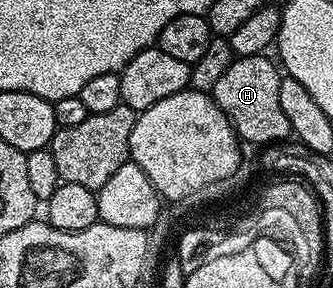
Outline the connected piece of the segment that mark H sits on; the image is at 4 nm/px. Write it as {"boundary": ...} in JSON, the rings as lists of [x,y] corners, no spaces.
{"boundary":[[[265,54],[236,57],[223,71],[223,76],[211,91],[214,102],[221,107],[223,114],[227,114],[231,126],[246,145],[273,146],[281,142],[277,140],[290,139],[291,136],[287,114],[283,114],[283,106],[279,106],[279,86],[283,72],[267,57]]]}

